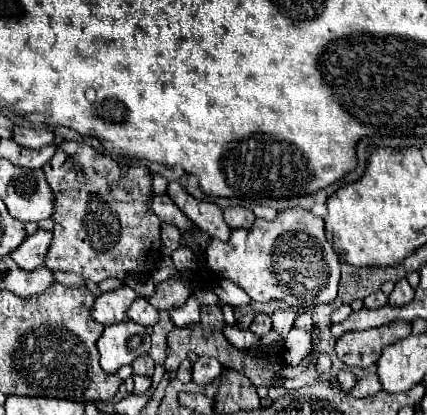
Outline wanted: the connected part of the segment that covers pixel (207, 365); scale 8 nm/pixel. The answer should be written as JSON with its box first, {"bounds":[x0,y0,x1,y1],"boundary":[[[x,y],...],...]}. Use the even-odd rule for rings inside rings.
{"bounds":[192,357,222,385],"boundary":[[[200,357],[200,359],[194,363],[192,379],[194,379],[198,385],[208,385],[208,383],[212,383],[220,373],[222,373],[222,365],[220,365],[214,357]]]}

